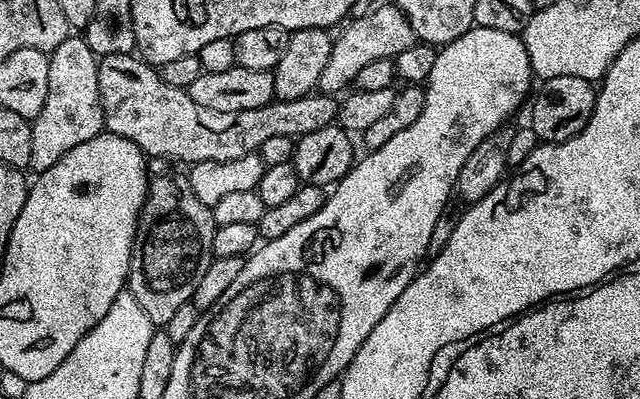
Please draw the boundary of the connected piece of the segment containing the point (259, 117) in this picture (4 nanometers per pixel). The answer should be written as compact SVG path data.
M138 54L105 55L99 59L97 85L103 106L103 126L106 130L133 141L144 155L155 159L176 159L190 165L201 161L237 161L246 155L258 152L269 137L289 137L298 140L305 133L325 129L336 122L340 100L331 93L312 93L296 99L280 99L261 105L257 109L241 109L237 113L220 113L218 109L205 109L197 105L187 91L168 85L158 70Z

